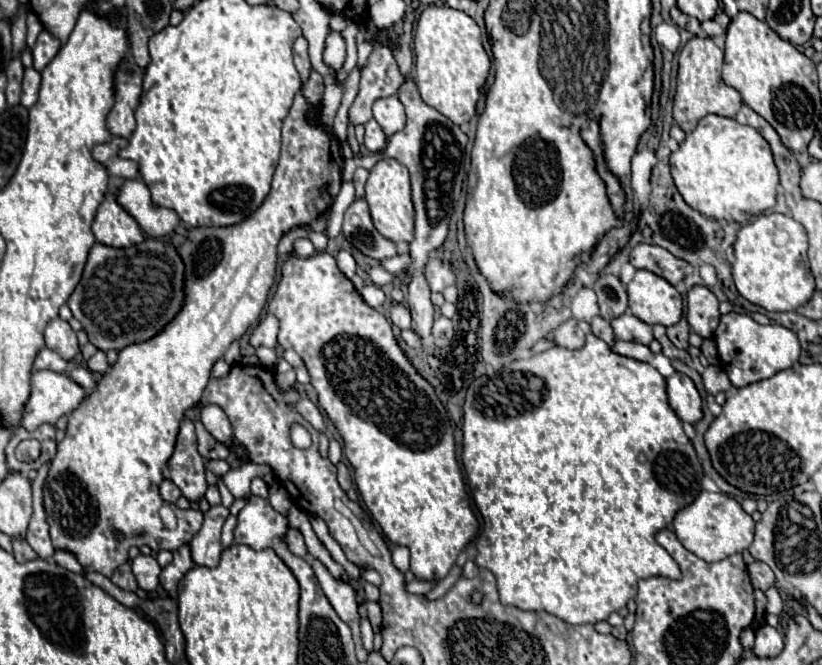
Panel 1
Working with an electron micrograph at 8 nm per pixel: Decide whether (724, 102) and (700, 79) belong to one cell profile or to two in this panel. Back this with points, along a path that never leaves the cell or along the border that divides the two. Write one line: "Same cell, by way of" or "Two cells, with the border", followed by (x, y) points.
Same cell, by way of (708, 90)

